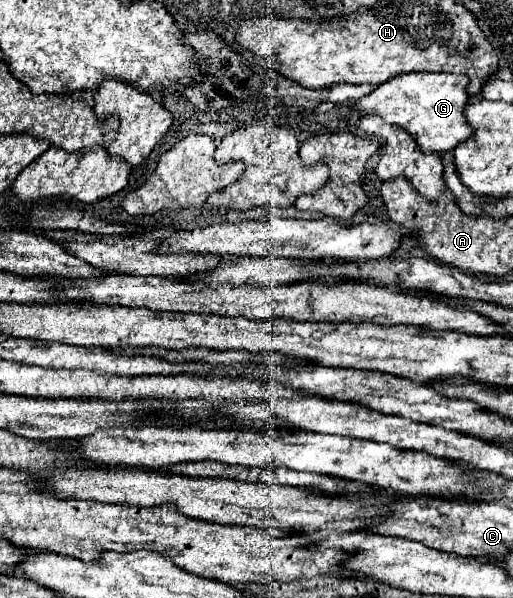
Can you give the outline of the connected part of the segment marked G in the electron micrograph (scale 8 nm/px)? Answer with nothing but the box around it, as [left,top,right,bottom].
[354,73,474,153]

